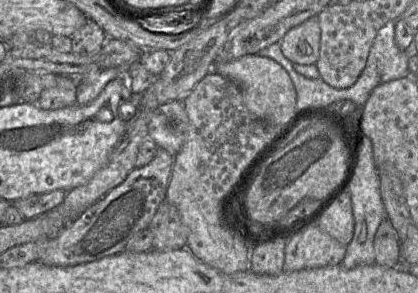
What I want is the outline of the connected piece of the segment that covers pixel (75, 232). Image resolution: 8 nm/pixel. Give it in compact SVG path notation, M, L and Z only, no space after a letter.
M158 147L150 163L135 167L122 184L110 190L54 236L38 261L47 266L68 267L123 252L136 233L148 228L159 205L166 199L173 161L174 155Z

